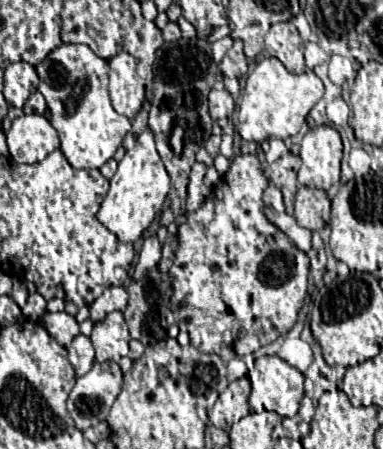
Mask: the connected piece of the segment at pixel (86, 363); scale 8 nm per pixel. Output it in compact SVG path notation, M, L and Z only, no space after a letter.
M78 334L72 342L72 352L68 352L68 358L76 368L76 376L86 374L94 364L94 348L90 338L84 334Z

